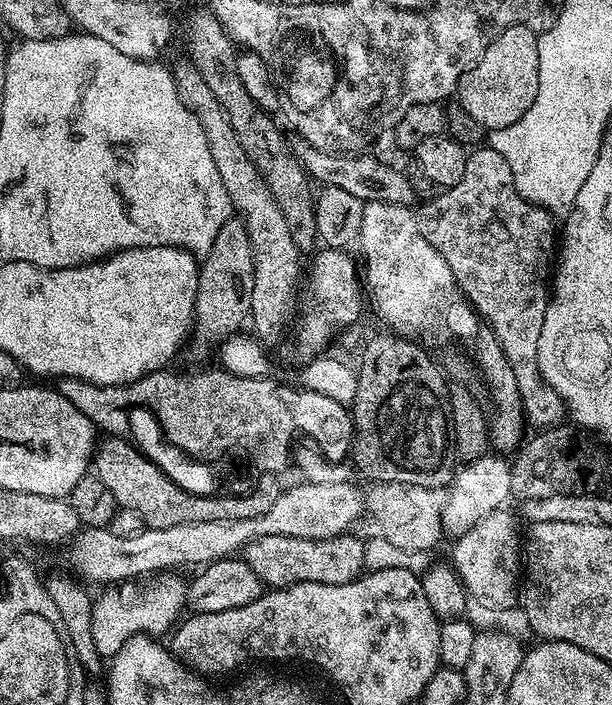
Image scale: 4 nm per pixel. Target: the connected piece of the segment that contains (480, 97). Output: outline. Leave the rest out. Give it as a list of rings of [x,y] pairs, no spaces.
[[[515,24],[496,33],[494,42],[486,46],[482,58],[466,74],[462,74],[455,95],[459,104],[475,118],[485,130],[514,126],[530,106],[534,106],[534,94],[538,94],[538,42],[537,33],[526,26]]]

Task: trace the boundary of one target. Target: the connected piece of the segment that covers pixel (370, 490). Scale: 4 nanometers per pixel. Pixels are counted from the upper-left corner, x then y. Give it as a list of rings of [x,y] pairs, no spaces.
[[[373,481],[370,487],[366,486],[364,493],[364,505],[365,511],[371,514],[375,524],[378,526],[377,531],[379,535],[382,535],[386,540],[393,543],[393,545],[402,548],[402,550],[414,552],[414,551],[431,551],[433,547],[437,544],[440,536],[443,537],[443,524],[441,522],[442,510],[446,506],[446,502],[449,501],[449,487],[434,488],[434,487],[424,487],[424,486],[414,486],[412,483],[390,483],[388,481]]]

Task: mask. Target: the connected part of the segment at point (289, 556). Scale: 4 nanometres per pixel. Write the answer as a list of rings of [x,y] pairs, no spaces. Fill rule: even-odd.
[[[345,534],[329,540],[307,540],[304,537],[266,536],[243,549],[242,559],[258,574],[261,585],[269,589],[289,588],[302,582],[348,584],[365,571],[363,539]]]

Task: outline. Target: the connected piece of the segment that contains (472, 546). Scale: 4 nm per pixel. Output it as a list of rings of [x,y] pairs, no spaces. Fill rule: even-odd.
[[[506,508],[490,511],[455,541],[453,567],[469,595],[490,609],[514,608],[520,600],[518,578],[522,576],[522,534],[518,532],[517,517],[508,511]]]

